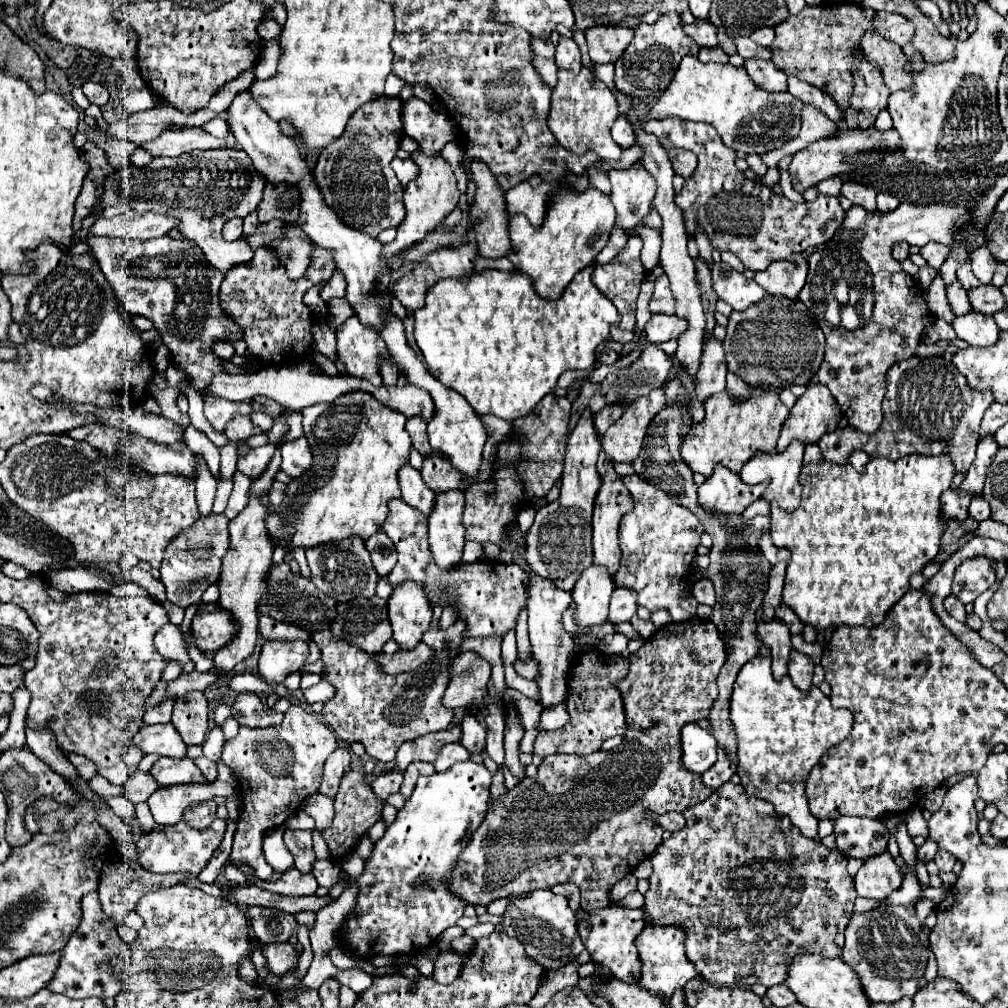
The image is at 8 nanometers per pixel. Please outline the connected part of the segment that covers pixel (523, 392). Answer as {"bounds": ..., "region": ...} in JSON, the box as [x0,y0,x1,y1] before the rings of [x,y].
{"bounds":[415,262,619,422],"region":[[[595,262],[587,268],[583,268],[581,272],[575,274],[575,278],[569,282],[567,290],[563,292],[563,296],[559,300],[543,300],[535,294],[535,290],[531,288],[531,282],[527,282],[527,278],[521,274],[521,272],[501,272],[501,270],[485,270],[481,274],[473,274],[469,276],[469,280],[441,280],[439,284],[435,284],[433,288],[429,288],[427,296],[425,296],[425,306],[423,310],[417,310],[415,312],[415,340],[417,340],[417,346],[423,354],[423,360],[427,364],[427,370],[431,372],[431,376],[435,376],[443,386],[459,392],[469,404],[471,408],[475,410],[475,414],[479,416],[485,416],[485,414],[493,414],[497,418],[503,418],[503,420],[509,420],[513,422],[515,418],[523,418],[523,416],[529,416],[533,412],[533,408],[537,406],[537,402],[555,390],[557,386],[557,380],[563,372],[567,370],[583,370],[583,372],[591,372],[593,370],[593,364],[597,360],[597,348],[607,342],[611,338],[611,332],[609,328],[611,326],[619,326],[619,312],[617,308],[595,288],[593,280],[591,280],[591,272],[595,268]]]}

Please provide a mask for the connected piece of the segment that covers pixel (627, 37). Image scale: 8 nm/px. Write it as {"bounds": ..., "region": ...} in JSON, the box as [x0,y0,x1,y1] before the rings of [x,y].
{"bounds":[585,26,633,64],"region":[[[623,26],[587,28],[585,38],[589,42],[589,58],[593,64],[615,62],[633,40],[633,30]]]}

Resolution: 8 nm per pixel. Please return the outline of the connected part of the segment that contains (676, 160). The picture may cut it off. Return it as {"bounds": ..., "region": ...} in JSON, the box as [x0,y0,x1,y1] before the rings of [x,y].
{"bounds":[669,150,697,178],"region":[[[675,150],[675,152],[669,152],[669,160],[673,164],[673,170],[675,174],[683,176],[683,178],[689,178],[693,176],[695,168],[697,168],[697,156],[693,152],[687,152],[687,150]]]}

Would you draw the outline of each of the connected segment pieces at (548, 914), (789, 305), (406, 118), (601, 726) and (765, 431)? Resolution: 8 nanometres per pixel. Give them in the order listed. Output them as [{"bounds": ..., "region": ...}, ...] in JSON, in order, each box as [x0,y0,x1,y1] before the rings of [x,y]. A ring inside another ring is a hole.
[{"bounds":[503,890,585,970],"region":[[[535,890],[523,900],[511,900],[503,922],[505,934],[517,938],[525,946],[525,952],[545,970],[563,968],[585,950],[575,924],[577,918],[575,912],[569,908],[567,898],[553,894],[551,890]]]},{"bounds":[723,296,825,388],"region":[[[765,296],[755,308],[729,316],[727,336],[723,340],[729,372],[749,384],[771,384],[779,388],[809,384],[823,362],[825,336],[803,302],[785,300],[785,304],[779,306],[775,300],[777,296]]]},{"bounds":[401,98,457,156],"region":[[[412,98],[408,105],[403,105],[401,119],[404,135],[413,138],[429,156],[435,156],[435,152],[441,152],[449,140],[457,138],[451,116],[435,112],[419,98]]]},{"bounds":[534,650,629,758],"region":[[[591,650],[579,654],[579,662],[571,668],[569,692],[567,692],[567,710],[571,714],[571,722],[563,728],[553,731],[542,731],[534,742],[534,755],[545,758],[549,755],[577,754],[587,756],[601,750],[601,744],[611,736],[625,736],[625,708],[621,692],[615,682],[623,680],[627,674],[629,662],[619,658],[615,664],[605,664],[601,652]]]},{"bounds":[681,392,789,478],"region":[[[723,392],[707,400],[705,418],[695,428],[695,440],[683,440],[681,456],[685,464],[709,478],[717,464],[723,464],[731,472],[739,474],[743,464],[749,462],[757,452],[773,452],[779,440],[781,426],[789,414],[789,408],[779,400],[779,396],[751,396],[747,404],[731,404]]]}]

